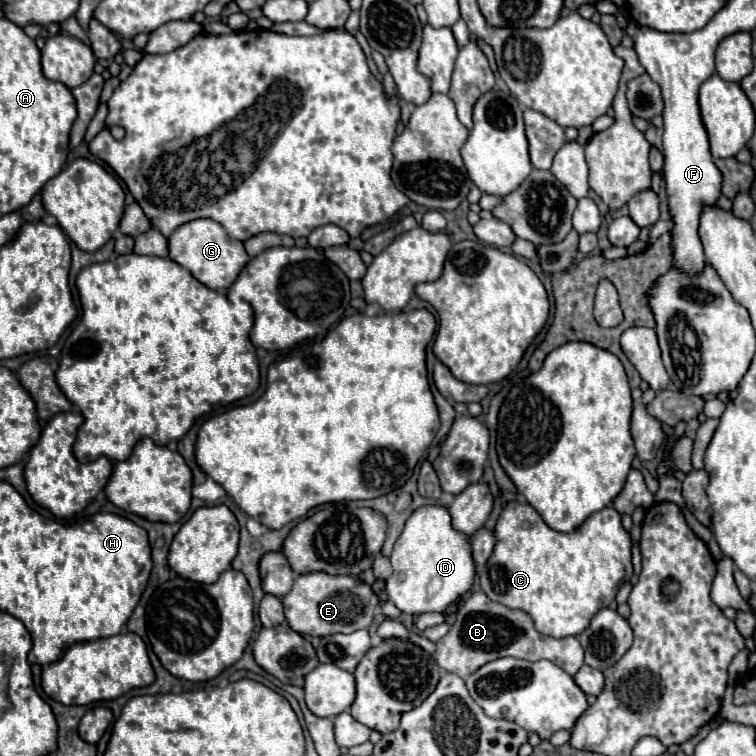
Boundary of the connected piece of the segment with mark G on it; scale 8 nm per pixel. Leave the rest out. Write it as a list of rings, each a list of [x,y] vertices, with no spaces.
[[[192,220],[178,226],[168,238],[168,250],[170,258],[174,262],[180,262],[180,266],[184,266],[186,270],[190,270],[190,274],[196,280],[220,292],[224,292],[236,280],[236,274],[240,274],[240,270],[250,260],[244,250],[244,244],[240,240],[230,238],[226,230],[214,220]]]

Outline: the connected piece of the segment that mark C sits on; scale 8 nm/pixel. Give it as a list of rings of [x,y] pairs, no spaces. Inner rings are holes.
[[[508,502],[496,520],[494,536],[494,552],[478,578],[482,590],[494,602],[528,612],[536,624],[536,630],[552,638],[578,636],[600,608],[614,602],[620,582],[632,576],[632,542],[628,532],[622,528],[620,514],[616,514],[612,506],[590,514],[574,532],[556,532],[544,524],[540,514],[530,504]]]

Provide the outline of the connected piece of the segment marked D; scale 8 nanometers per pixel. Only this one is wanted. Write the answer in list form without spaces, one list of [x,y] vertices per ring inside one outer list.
[[[422,506],[408,518],[404,532],[394,544],[390,562],[394,572],[386,580],[386,592],[404,614],[444,612],[474,582],[474,560],[468,548],[468,536],[452,528],[450,514],[444,506]]]

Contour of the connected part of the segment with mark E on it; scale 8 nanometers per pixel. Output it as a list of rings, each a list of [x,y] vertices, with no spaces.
[[[302,574],[296,576],[292,590],[282,598],[286,622],[298,634],[328,636],[328,634],[350,634],[360,628],[368,628],[378,606],[378,596],[372,588],[358,578],[330,576],[330,574]]]

